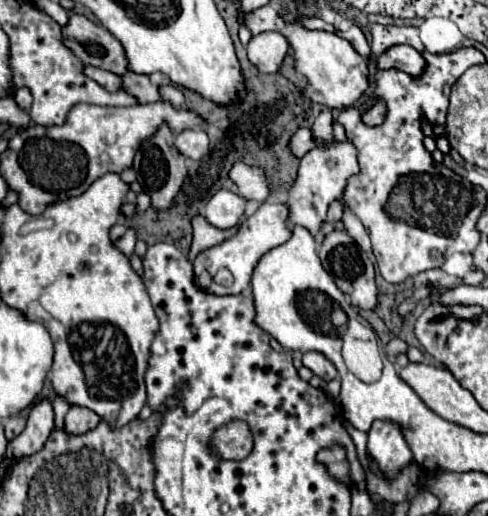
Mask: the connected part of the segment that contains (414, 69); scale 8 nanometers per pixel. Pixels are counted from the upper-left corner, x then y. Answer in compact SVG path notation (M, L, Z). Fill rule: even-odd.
M410 45L390 47L386 53L378 57L378 69L400 69L412 77L420 77L426 69L426 61L420 51Z

